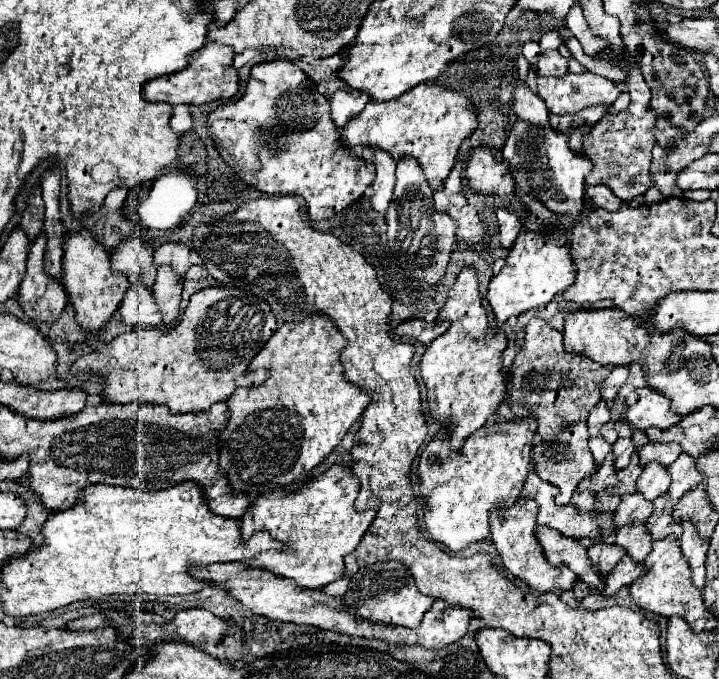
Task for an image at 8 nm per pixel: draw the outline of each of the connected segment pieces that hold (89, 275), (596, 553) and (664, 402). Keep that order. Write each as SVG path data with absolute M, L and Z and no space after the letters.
M88 231L66 235L62 269L64 269L62 285L64 285L64 291L68 293L68 301L72 303L76 311L78 327L84 331L102 329L108 323L108 319L116 313L128 289L128 279L120 273L112 273L110 255L104 251L102 245L98 245L98 241Z
M598 543L588 549L588 557L590 557L592 565L596 565L596 571L602 577L608 575L624 555L626 555L624 549L620 549L618 545L610 545L610 543Z
M650 387L638 389L638 401L636 405L628 407L624 421L632 429L648 429L648 427L658 427L658 429L668 429L680 421L678 415L670 411L670 401L656 393Z

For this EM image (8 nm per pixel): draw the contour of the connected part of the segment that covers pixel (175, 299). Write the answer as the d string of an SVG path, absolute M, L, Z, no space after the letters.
M166 265L158 267L152 295L156 297L156 305L162 313L162 323L168 327L174 325L178 319L180 293L182 293L182 279L170 267L166 267Z

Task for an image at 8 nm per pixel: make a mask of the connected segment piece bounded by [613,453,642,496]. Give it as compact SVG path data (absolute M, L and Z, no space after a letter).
M634 453L630 465L616 473L618 484L613 488L613 494L624 496L636 492L636 479L642 473L642 467L638 465L638 453Z

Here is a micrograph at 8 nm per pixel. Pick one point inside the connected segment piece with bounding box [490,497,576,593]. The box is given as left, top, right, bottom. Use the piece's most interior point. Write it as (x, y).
(512, 530)

